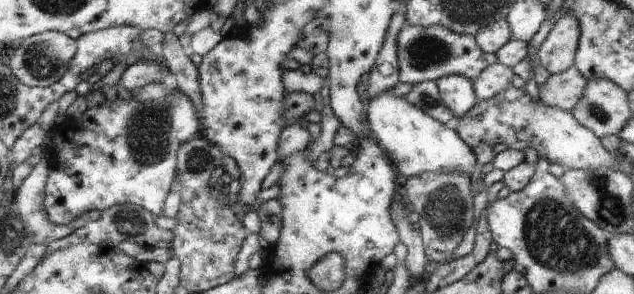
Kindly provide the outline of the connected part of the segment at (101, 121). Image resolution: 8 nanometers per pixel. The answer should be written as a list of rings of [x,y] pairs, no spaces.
[[[153,83],[143,88],[139,88],[132,92],[131,98],[129,100],[117,100],[117,102],[107,102],[107,99],[95,107],[88,108],[77,120],[66,119],[62,123],[54,126],[51,129],[52,145],[50,149],[52,150],[52,168],[49,172],[49,178],[47,178],[46,185],[46,198],[45,198],[45,210],[47,210],[47,216],[51,218],[51,222],[55,224],[69,225],[69,222],[73,222],[75,218],[83,216],[85,212],[91,212],[91,210],[99,210],[101,212],[111,208],[111,206],[116,202],[128,203],[131,205],[137,205],[146,211],[151,212],[155,217],[162,216],[163,214],[163,204],[165,204],[165,198],[169,196],[169,191],[171,191],[173,182],[175,182],[175,176],[178,176],[178,153],[179,148],[185,142],[189,142],[193,136],[198,136],[202,131],[202,120],[197,114],[195,106],[193,106],[193,100],[183,94],[181,90],[173,90],[169,88],[167,84],[163,83]]]

